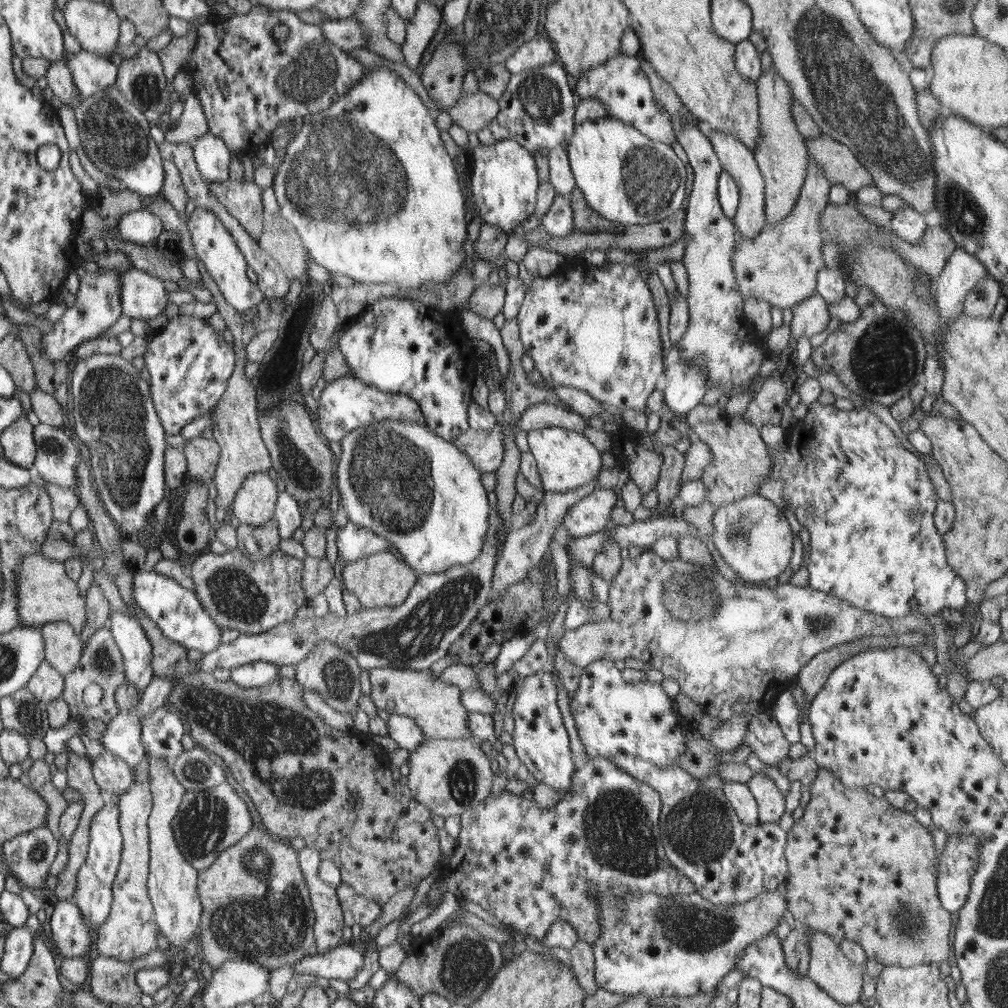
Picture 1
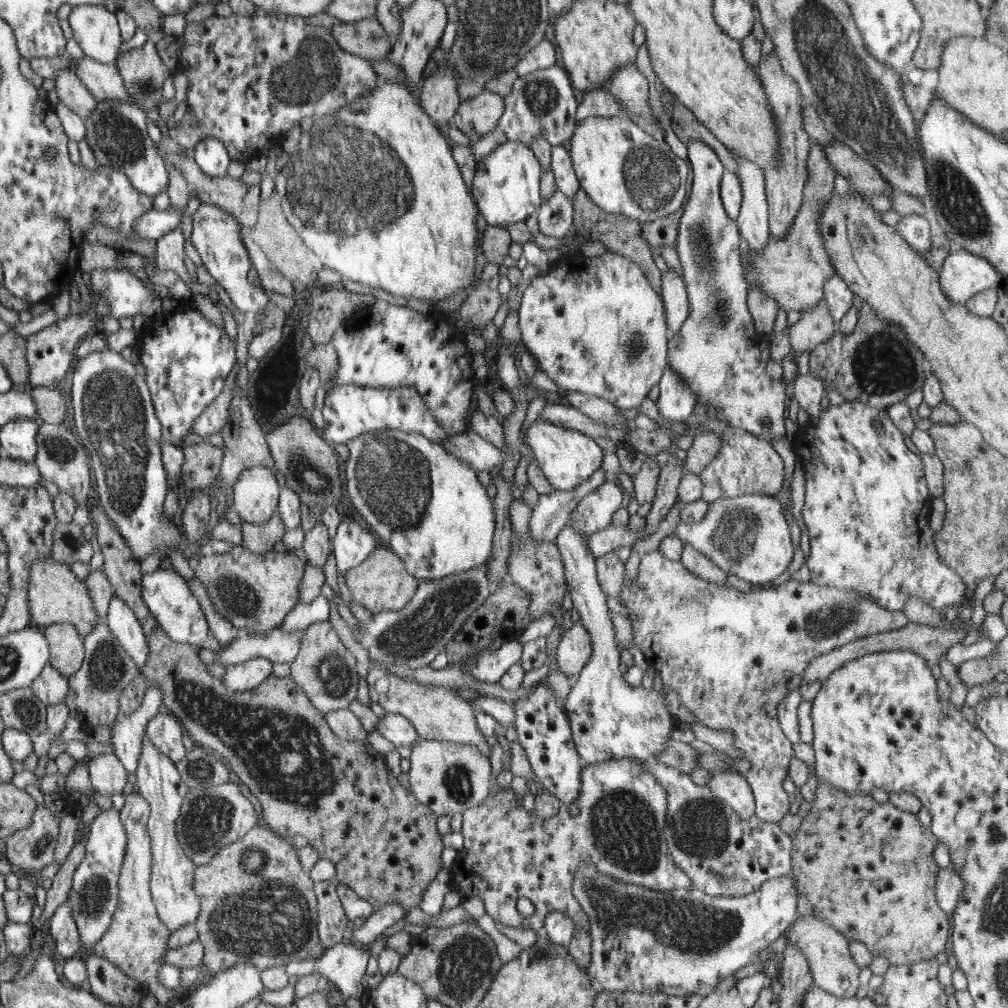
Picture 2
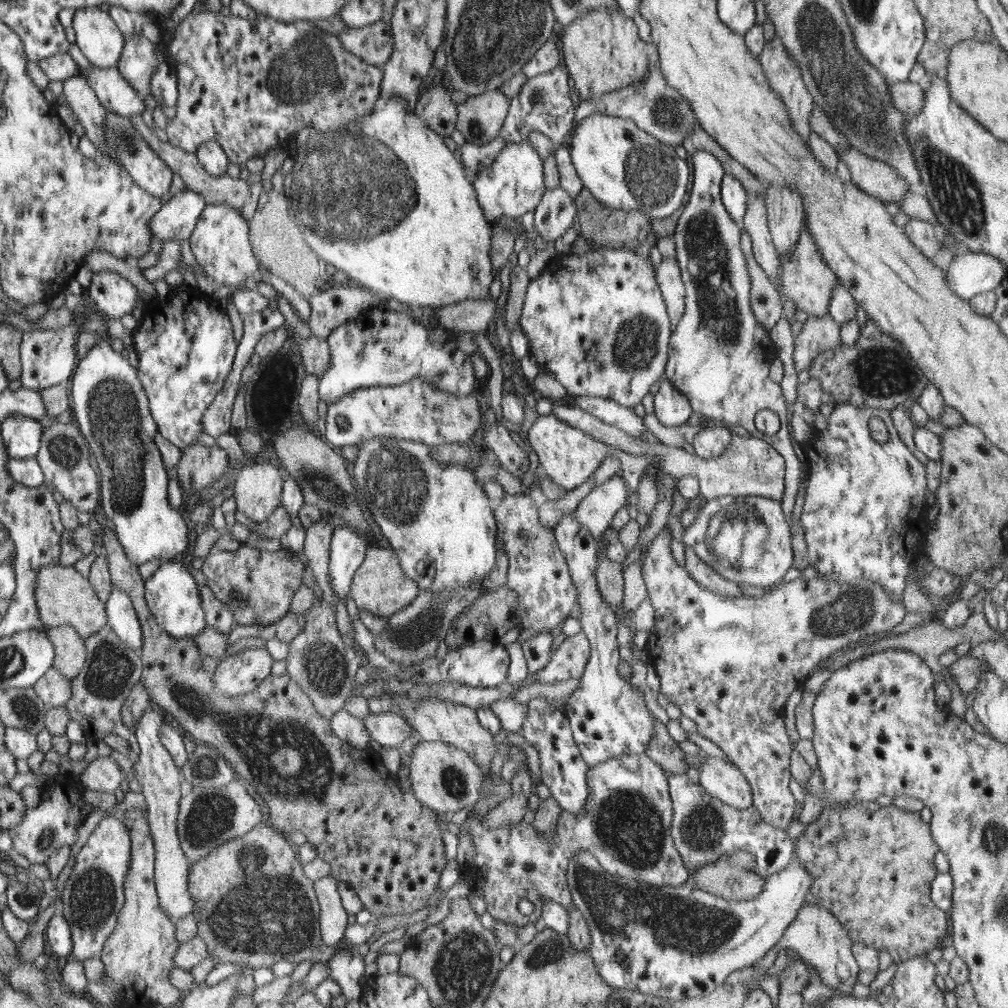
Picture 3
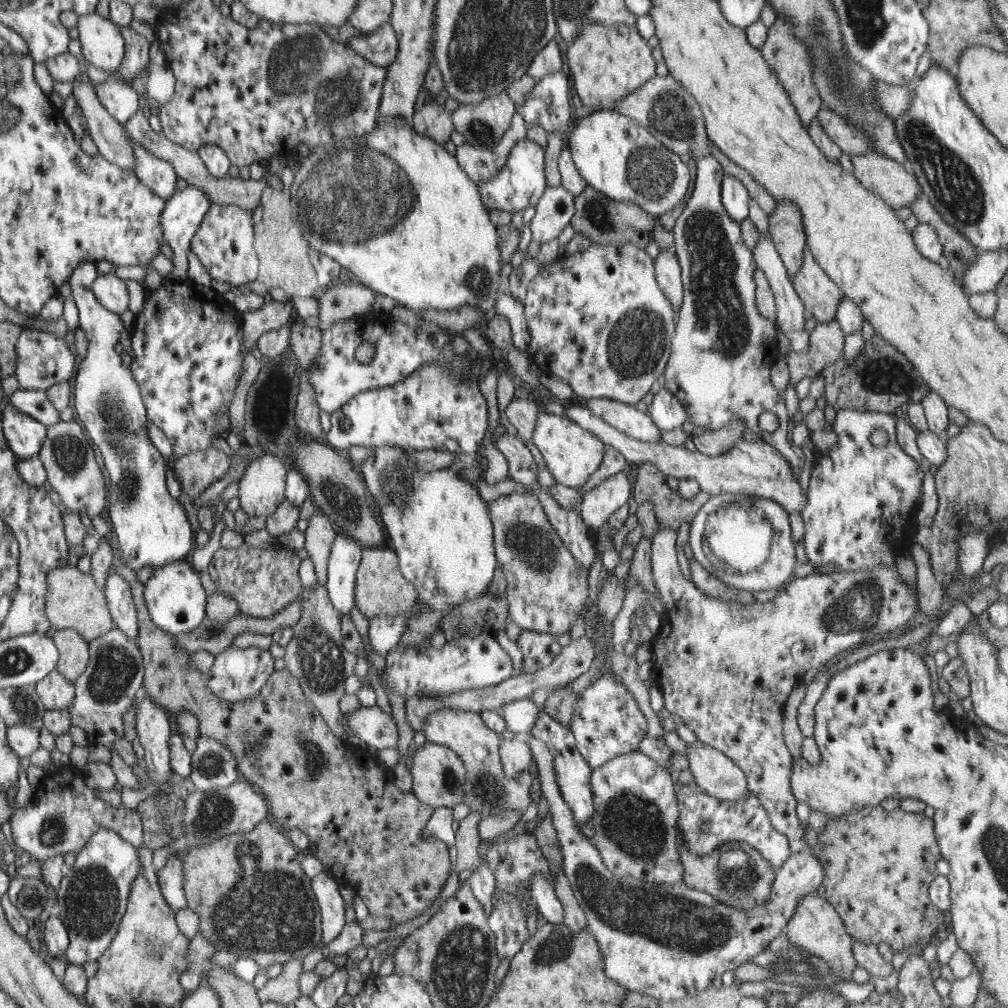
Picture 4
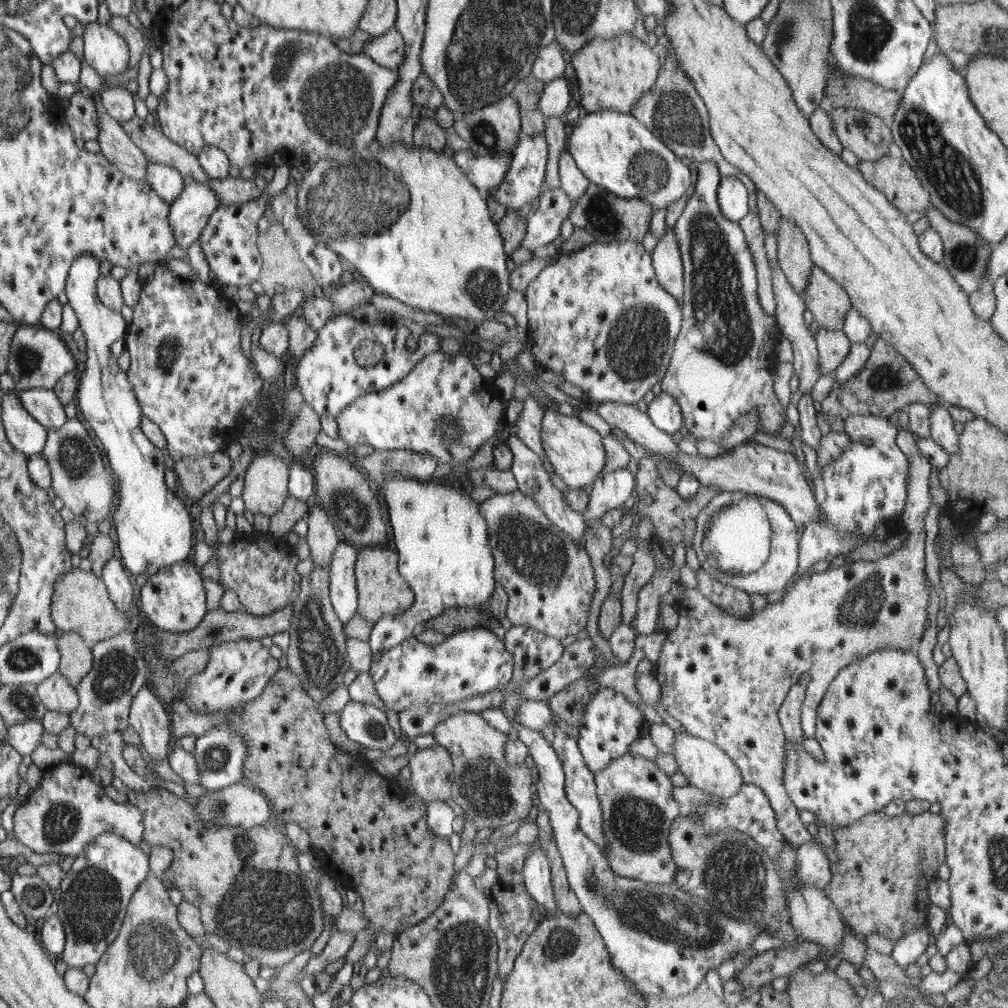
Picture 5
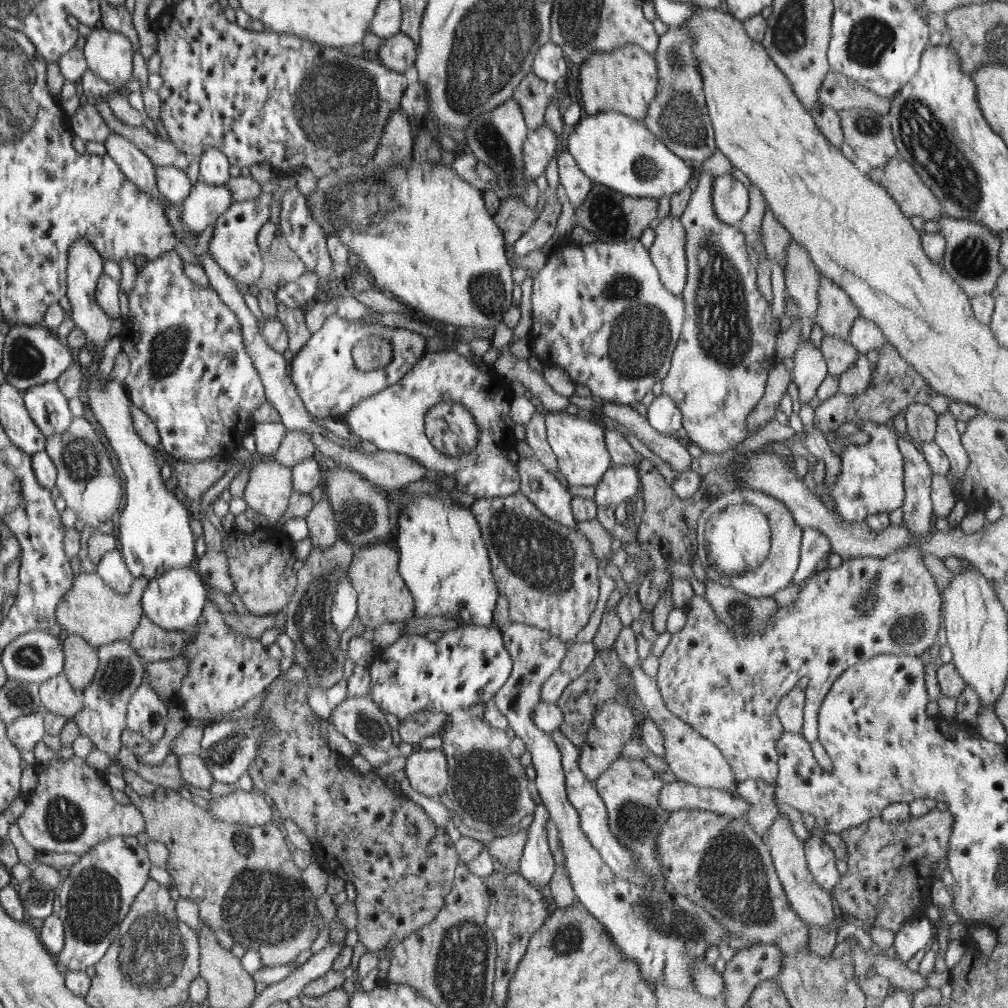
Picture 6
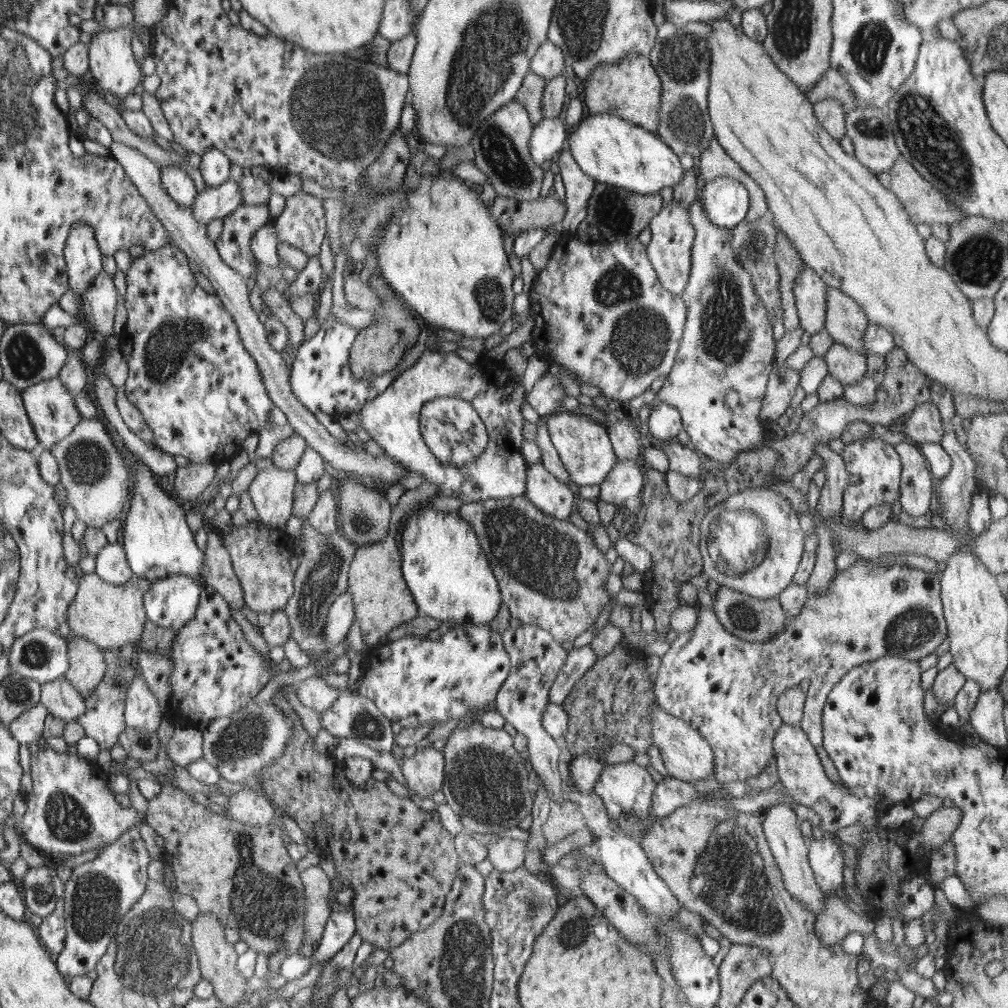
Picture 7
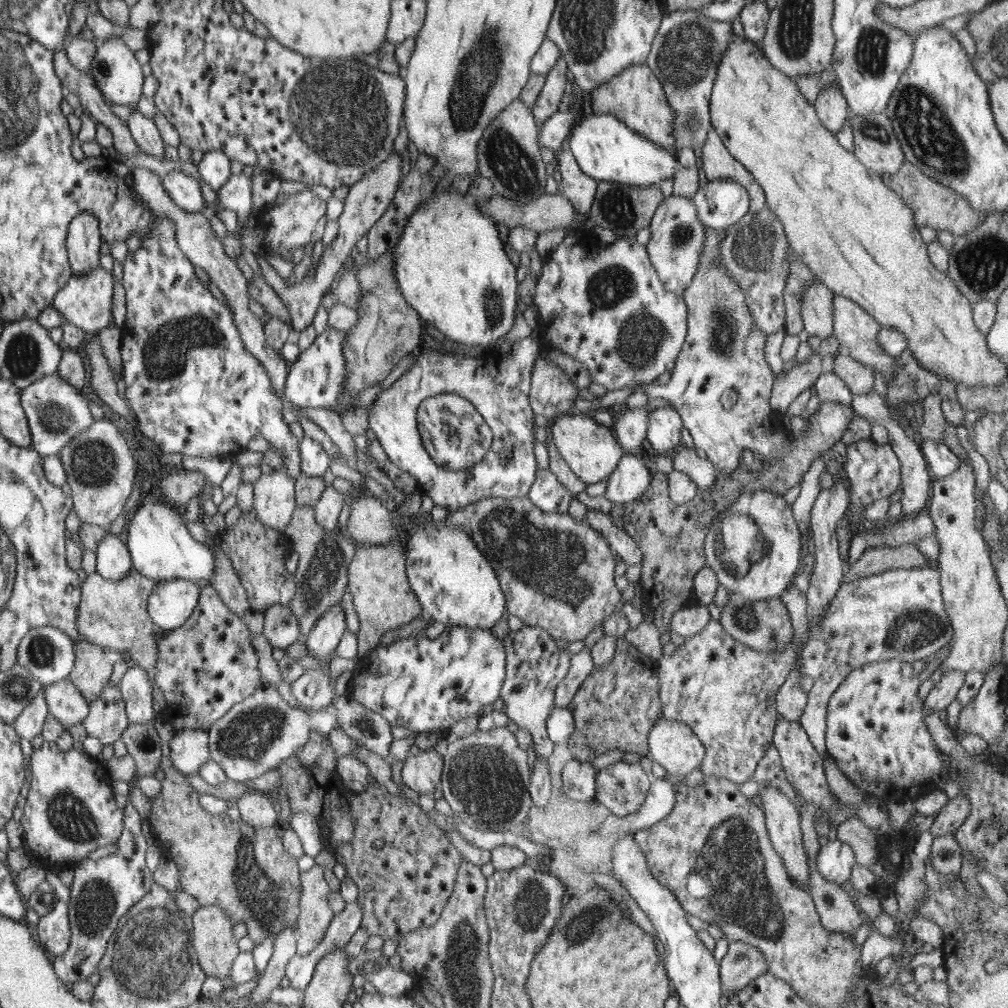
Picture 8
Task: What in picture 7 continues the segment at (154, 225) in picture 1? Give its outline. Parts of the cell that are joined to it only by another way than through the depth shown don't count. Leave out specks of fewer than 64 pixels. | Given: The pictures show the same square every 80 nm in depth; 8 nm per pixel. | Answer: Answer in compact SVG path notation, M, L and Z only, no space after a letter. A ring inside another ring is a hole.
M227 180L217 187L207 186L197 195L191 207L194 216L205 225L215 218L223 218L237 210L243 203L243 192L239 182Z

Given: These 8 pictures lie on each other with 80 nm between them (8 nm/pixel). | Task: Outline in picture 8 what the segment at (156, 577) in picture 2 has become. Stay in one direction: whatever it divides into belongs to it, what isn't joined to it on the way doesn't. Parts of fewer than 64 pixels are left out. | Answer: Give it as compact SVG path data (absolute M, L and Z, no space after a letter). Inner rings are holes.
M186 579L157 582L149 596L149 615L160 629L180 628L197 608L201 587Z

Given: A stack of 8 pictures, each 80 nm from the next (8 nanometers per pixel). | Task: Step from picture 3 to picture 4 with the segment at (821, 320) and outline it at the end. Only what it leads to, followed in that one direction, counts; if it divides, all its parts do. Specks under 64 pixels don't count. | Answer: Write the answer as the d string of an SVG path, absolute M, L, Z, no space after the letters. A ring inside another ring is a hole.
M837 320L820 322L810 332L810 348L805 352L789 351L783 357L789 368L789 381L796 387L804 377L815 378L822 369L842 359L845 334Z

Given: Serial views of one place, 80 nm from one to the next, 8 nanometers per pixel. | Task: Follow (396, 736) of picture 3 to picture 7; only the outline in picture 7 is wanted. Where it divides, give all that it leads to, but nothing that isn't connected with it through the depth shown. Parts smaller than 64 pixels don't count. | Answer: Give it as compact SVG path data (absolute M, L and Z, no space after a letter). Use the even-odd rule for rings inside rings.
M346 689L340 691L334 704L324 712L321 712L320 726L328 731L328 734L336 738L348 738L353 742L362 742L378 752L390 752L394 746L395 736L392 733L391 721L378 710L378 707L358 692Z

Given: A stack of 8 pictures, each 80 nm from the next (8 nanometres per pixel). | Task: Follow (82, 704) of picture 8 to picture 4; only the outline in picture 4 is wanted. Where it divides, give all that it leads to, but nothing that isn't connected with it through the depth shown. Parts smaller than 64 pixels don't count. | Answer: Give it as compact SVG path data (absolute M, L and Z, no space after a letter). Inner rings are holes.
M57 670L50 672L33 687L48 710L67 709L76 698L76 688L73 682L66 680L66 677Z

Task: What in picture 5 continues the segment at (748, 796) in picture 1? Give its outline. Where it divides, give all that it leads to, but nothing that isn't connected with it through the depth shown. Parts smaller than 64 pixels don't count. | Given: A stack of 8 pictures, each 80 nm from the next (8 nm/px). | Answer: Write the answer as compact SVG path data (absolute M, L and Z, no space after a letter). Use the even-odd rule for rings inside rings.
M688 731L675 734L674 758L678 764L678 770L686 776L693 787L704 789L706 792L719 796L721 799L729 799L739 791L744 784L739 768L732 759L712 741L698 738Z

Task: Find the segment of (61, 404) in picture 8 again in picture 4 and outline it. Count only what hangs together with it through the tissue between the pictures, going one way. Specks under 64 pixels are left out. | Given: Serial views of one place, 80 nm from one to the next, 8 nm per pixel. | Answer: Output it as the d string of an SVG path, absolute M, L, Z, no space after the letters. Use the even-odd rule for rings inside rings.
M17 390L10 397L6 397L6 408L14 406L18 412L41 421L46 426L58 424L60 414L49 400L48 393L40 390Z

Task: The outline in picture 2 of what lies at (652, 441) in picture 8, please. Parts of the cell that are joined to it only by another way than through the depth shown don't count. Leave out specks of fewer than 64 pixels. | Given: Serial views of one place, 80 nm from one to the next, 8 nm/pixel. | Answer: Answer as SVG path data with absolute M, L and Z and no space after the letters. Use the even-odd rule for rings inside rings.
M666 356L666 370L659 383L660 397L657 408L661 418L671 420L672 423L686 424L696 408L696 395L688 389L688 385L678 377L674 369L670 369L670 358Z

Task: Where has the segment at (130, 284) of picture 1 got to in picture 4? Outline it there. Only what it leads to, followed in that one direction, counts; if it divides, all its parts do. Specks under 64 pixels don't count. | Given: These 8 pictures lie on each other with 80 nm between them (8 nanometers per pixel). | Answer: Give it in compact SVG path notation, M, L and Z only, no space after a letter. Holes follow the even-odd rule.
M107 273L106 275L98 275L93 282L92 290L98 302L116 314L122 314L124 310L128 310L128 290L124 280L116 278L115 273Z

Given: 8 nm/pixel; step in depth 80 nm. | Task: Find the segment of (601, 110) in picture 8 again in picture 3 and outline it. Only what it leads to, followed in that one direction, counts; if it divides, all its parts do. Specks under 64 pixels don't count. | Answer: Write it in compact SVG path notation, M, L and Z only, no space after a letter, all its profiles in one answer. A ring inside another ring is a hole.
M593 8L588 14L574 20L570 27L562 30L565 68L582 101L630 87L649 70L650 60L644 47L646 42L638 37L632 16L621 9L607 12L603 8Z

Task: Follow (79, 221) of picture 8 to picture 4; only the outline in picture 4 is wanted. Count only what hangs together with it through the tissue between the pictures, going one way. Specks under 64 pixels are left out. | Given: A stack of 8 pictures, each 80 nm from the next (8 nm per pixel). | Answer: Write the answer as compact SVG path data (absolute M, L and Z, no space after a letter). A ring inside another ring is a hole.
M86 261L80 264L70 279L72 298L79 312L79 327L88 339L87 353L82 358L74 384L74 411L86 433L98 448L103 467L109 476L109 517L112 521L112 540L122 550L122 558L128 568L138 572L144 566L157 569L176 561L186 560L194 548L198 548L198 536L194 536L194 524L190 524L190 512L186 512L186 504L178 500L179 495L170 492L170 459L157 449L149 437L149 414L145 400L141 396L140 385L134 377L131 365L122 361L122 353L114 347L125 329L120 315L104 308L92 290L93 282L98 278L95 262Z

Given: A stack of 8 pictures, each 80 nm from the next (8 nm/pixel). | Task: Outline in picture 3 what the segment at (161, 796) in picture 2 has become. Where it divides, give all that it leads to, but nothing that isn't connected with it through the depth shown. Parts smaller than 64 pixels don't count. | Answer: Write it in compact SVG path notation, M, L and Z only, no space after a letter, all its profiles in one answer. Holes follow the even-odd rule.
M145 710L136 724L135 735L141 751L140 756L134 758L133 768L147 804L147 818L156 856L154 884L157 888L158 904L170 920L178 922L190 914L194 915L196 903L189 892L189 876L193 864L182 851L182 836L178 836L178 816L182 812L180 783L183 778L169 750L163 745L162 736L159 736L163 724L162 714L158 714L156 710Z

